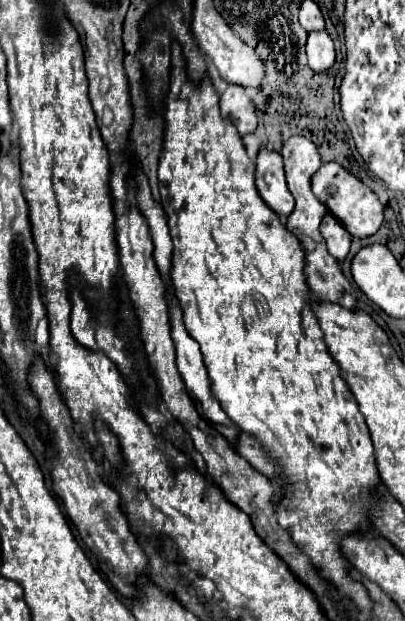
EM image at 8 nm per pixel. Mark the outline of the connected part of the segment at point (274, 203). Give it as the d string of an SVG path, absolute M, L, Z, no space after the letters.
M260 148L256 158L256 188L262 200L282 218L294 210L294 198L286 188L282 156L274 150Z

